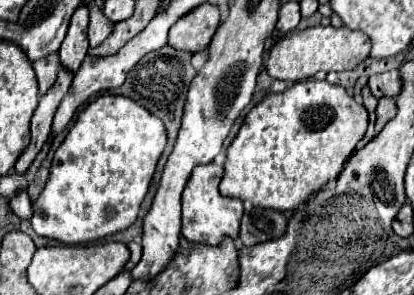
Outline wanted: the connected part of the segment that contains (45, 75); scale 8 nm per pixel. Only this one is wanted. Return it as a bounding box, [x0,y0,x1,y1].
[34,55,58,95]

